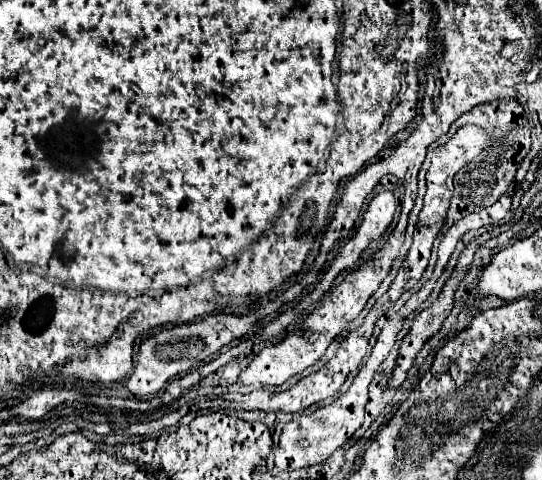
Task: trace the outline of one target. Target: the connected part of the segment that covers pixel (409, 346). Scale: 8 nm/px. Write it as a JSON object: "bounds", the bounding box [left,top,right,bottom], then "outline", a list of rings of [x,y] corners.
{"bounds":[387,280,457,388],"outline":[[[447,280],[443,290],[439,292],[437,300],[429,308],[425,308],[423,312],[419,312],[413,318],[411,330],[401,340],[397,364],[395,364],[395,370],[393,370],[393,376],[391,376],[389,384],[387,384],[387,388],[399,388],[403,384],[403,380],[407,376],[407,370],[413,366],[413,360],[415,360],[417,352],[441,328],[443,320],[449,316],[449,310],[453,308],[455,290],[457,290],[457,280],[455,282]]]}

